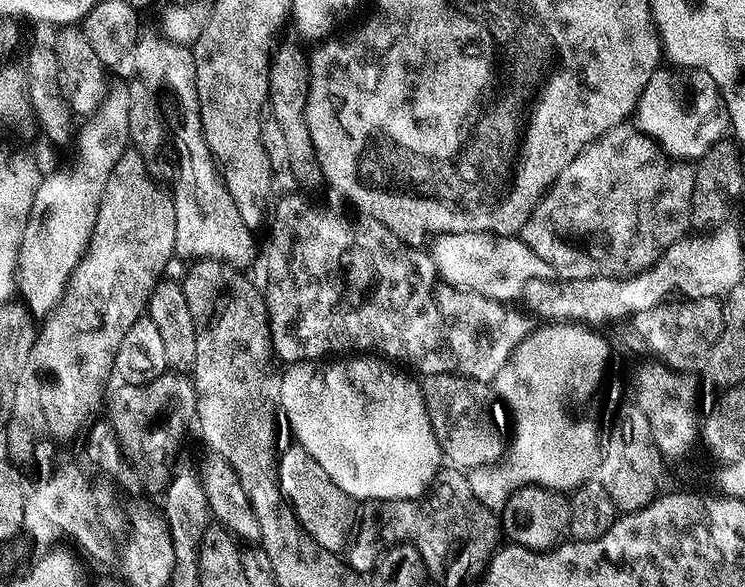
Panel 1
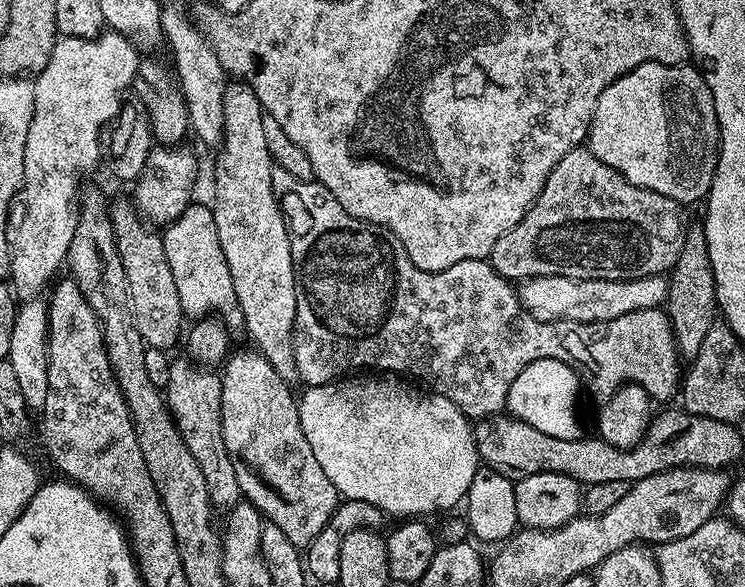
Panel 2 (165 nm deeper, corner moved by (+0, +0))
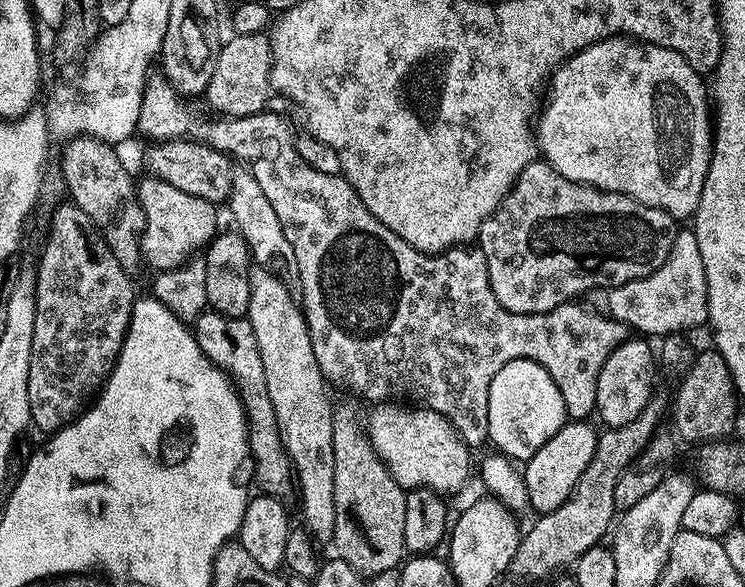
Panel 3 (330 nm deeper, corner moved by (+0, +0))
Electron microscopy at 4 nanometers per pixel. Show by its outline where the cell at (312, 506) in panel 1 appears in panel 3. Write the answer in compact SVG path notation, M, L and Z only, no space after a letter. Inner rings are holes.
M206 310L194 322L194 335L206 358L226 373L239 399L247 425L250 464L256 467L256 484L260 487L257 489L265 496L286 497L291 488L293 491L294 476L289 461L282 455L284 437L276 420L274 402L270 402L270 390L266 390L266 370L262 370L262 354L258 354L254 326L250 326L250 322L242 316L222 316Z

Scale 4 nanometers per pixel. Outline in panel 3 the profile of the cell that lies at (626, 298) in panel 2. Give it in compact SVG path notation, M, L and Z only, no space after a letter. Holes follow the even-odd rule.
M677 231L676 241L662 266L654 270L650 275L643 276L637 280L631 280L625 284L620 284L616 288L607 289L604 304L608 307L607 315L615 320L617 325L629 324L632 328L637 328L637 333L645 337L663 338L673 334L684 334L695 324L704 324L708 318L708 291L706 290L706 270L702 270L702 254L698 251L698 238L695 231Z

